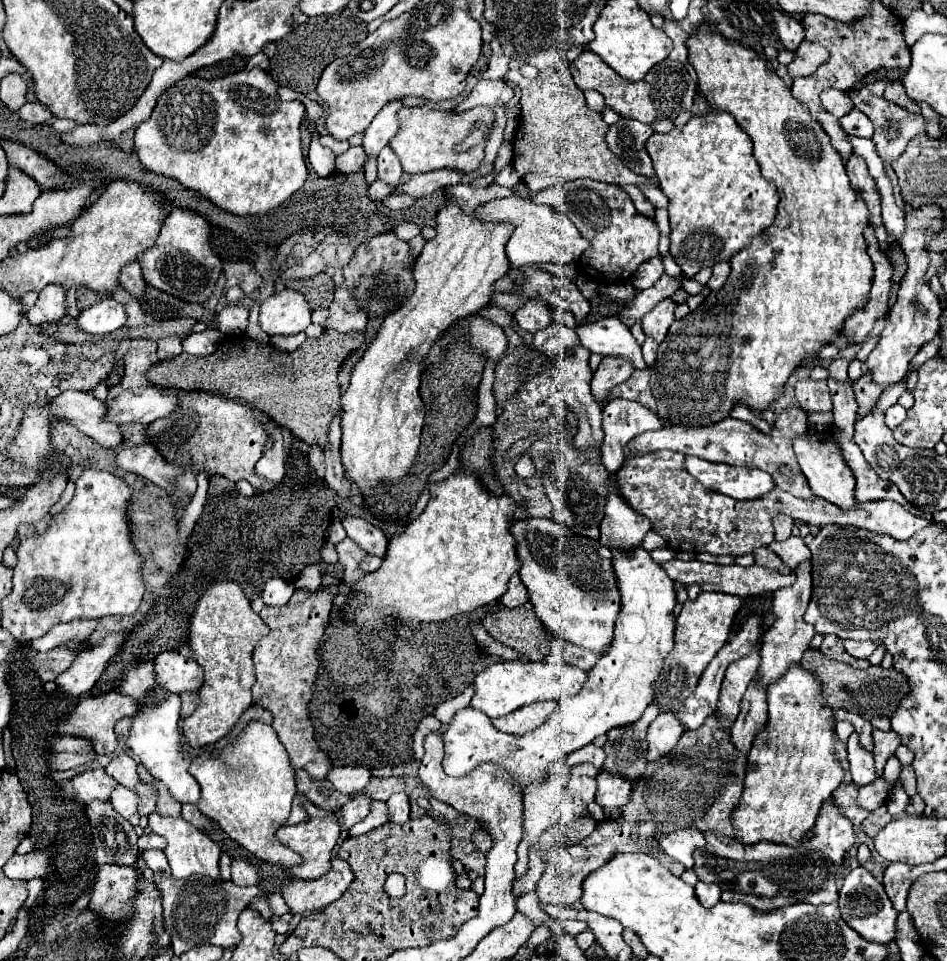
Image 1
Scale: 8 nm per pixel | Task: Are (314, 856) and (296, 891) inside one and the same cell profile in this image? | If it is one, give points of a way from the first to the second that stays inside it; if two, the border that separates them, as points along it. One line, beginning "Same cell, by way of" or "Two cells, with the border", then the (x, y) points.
Two cells, with the border (291, 878), (305, 880), (319, 879), (320, 877), (323, 877), (324, 875), (327, 875), (330, 872), (333, 863), (333, 858)

